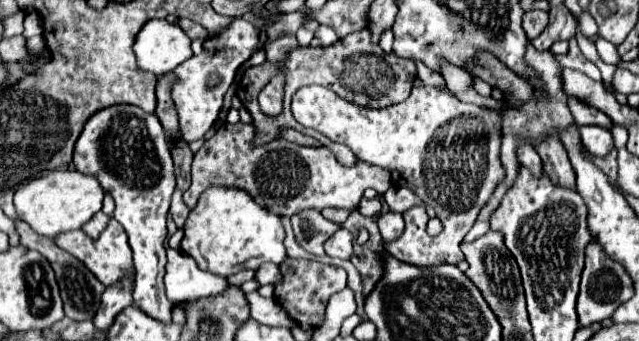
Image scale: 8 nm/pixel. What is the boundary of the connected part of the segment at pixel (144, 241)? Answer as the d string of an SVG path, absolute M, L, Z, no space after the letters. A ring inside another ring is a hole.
M112 106L106 110L100 110L100 114L94 114L74 148L74 168L82 174L94 176L106 194L110 194L116 202L114 218L122 224L122 228L128 234L128 244L134 252L134 266L136 266L136 280L134 280L134 304L150 314L152 318L158 318L162 322L170 320L172 304L166 298L164 292L164 266L166 266L166 216L170 208L170 198L176 188L174 182L174 164L170 156L170 144L166 142L166 134L162 134L162 126L158 126L158 118L154 114L146 114L144 110L138 110L136 106Z

